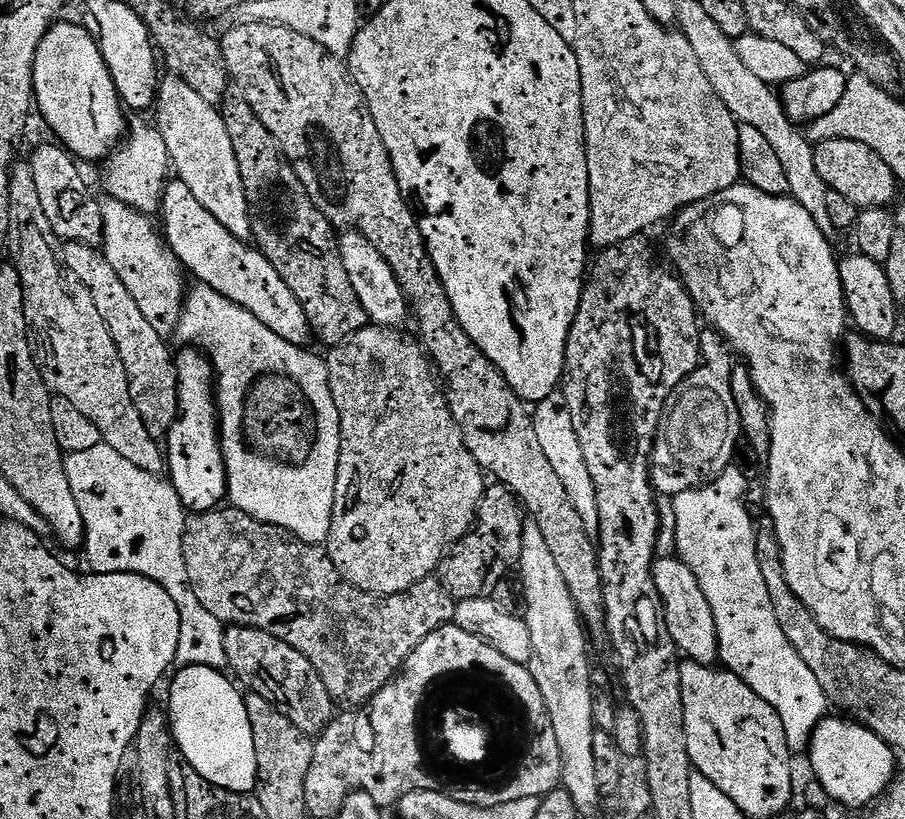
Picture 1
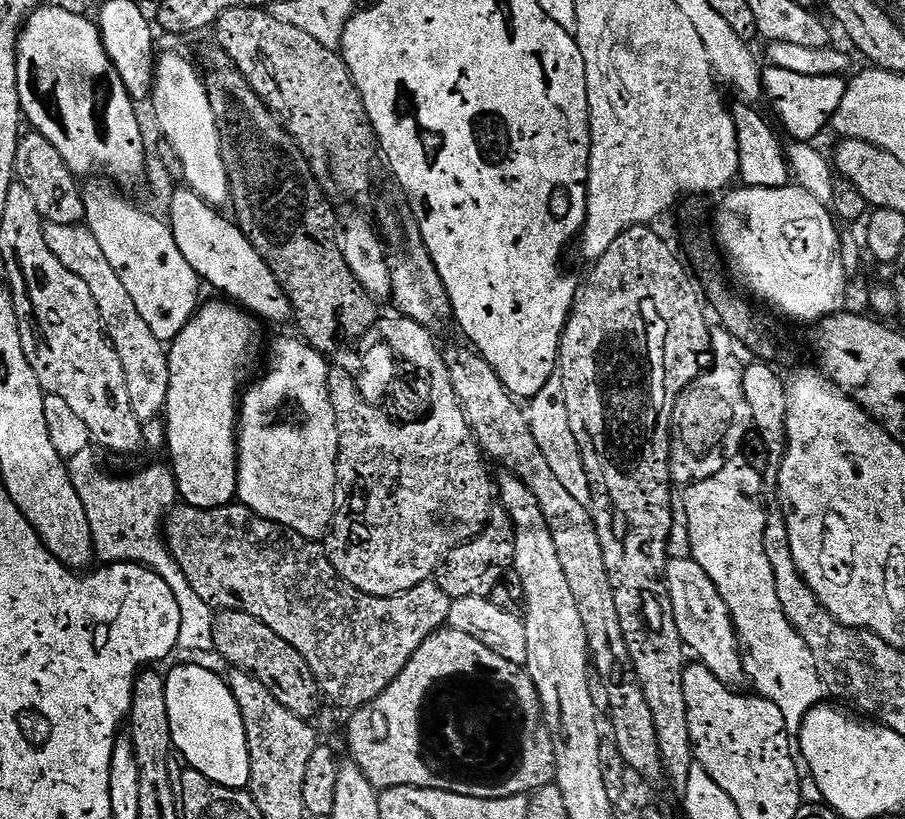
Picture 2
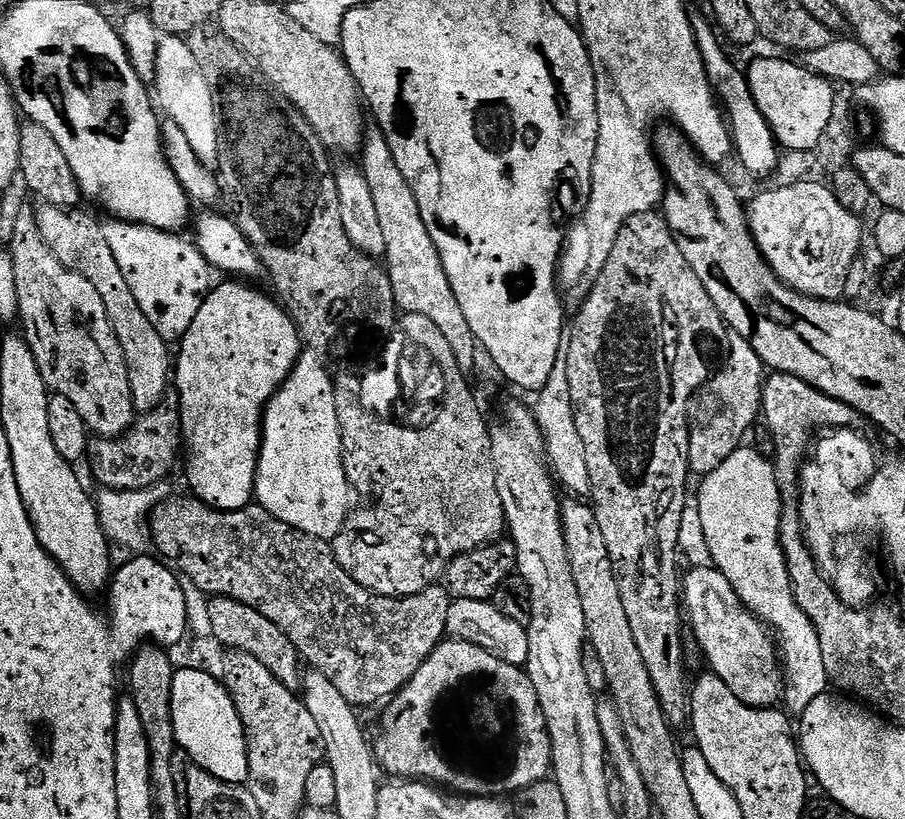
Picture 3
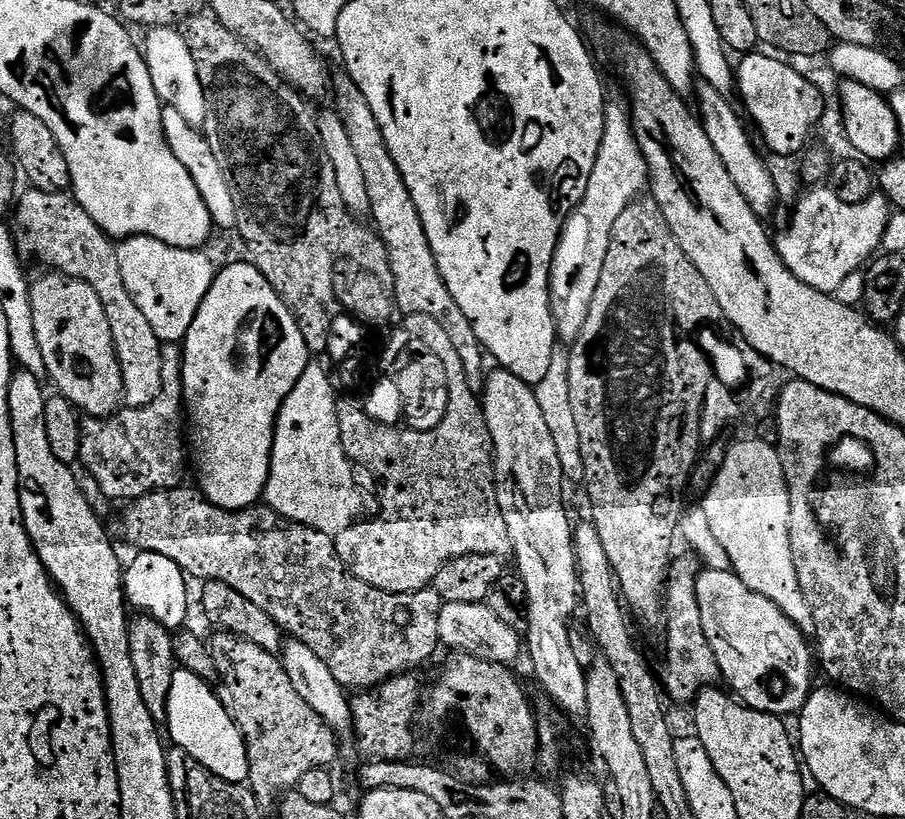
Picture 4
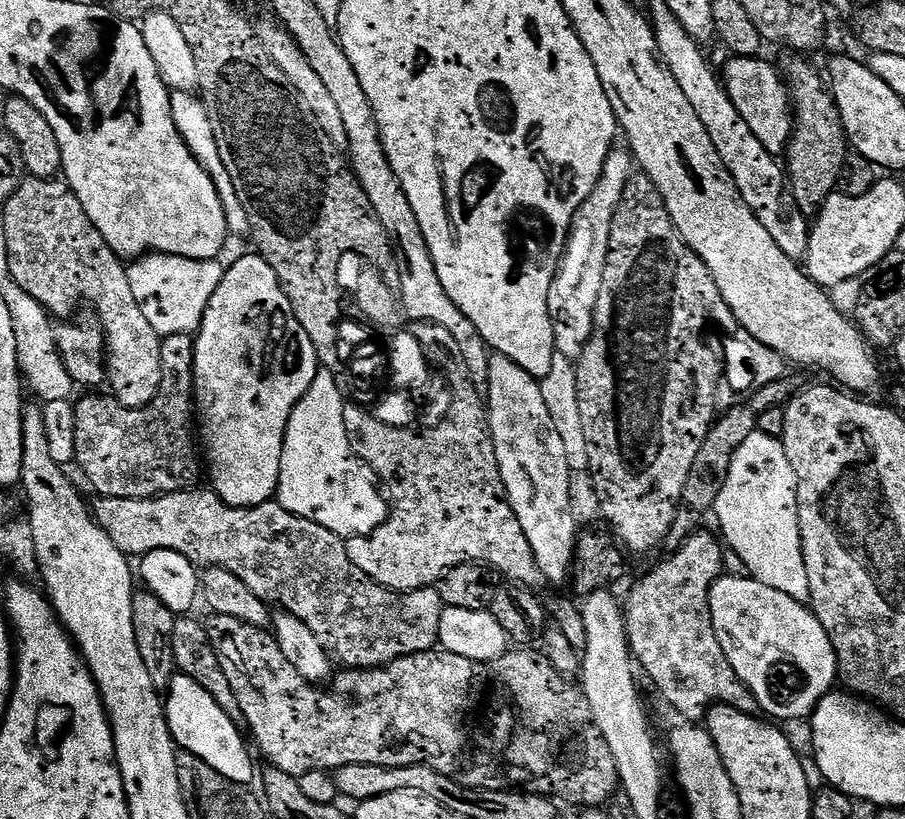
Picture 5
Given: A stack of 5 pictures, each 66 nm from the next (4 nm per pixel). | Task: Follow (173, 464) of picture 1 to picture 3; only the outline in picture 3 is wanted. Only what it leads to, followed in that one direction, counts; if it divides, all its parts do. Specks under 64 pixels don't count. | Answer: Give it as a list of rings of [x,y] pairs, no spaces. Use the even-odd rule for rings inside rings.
[[[236,278],[225,279],[225,284],[218,283],[209,291],[202,302],[201,309],[194,317],[194,322],[190,323],[190,328],[186,330],[183,339],[179,341],[180,357],[174,360],[174,392],[180,397],[180,430],[183,443],[188,452],[188,484],[191,495],[208,504],[211,508],[217,508],[223,512],[233,512],[249,507],[253,503],[256,490],[256,467],[260,457],[260,441],[262,439],[262,421],[264,409],[271,402],[272,395],[278,391],[286,382],[286,378],[292,372],[292,367],[296,365],[302,351],[302,341],[299,332],[296,331],[296,323],[288,316],[283,307],[271,295],[263,296],[256,288],[251,288],[251,283],[241,282]]]

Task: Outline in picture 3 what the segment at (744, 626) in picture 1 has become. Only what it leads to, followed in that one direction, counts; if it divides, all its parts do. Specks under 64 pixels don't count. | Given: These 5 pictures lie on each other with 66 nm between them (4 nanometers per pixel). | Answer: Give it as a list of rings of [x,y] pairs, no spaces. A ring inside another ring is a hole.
[[[748,447],[737,448],[718,470],[699,481],[696,512],[700,515],[704,544],[712,555],[711,563],[728,579],[737,598],[778,637],[782,668],[788,671],[782,700],[788,703],[789,713],[799,714],[814,702],[814,698],[829,691],[826,662],[822,662],[822,642],[818,642],[810,618],[802,614],[802,606],[798,606],[794,598],[790,574],[780,549],[780,491],[776,469],[769,457],[767,460],[762,453]]]

